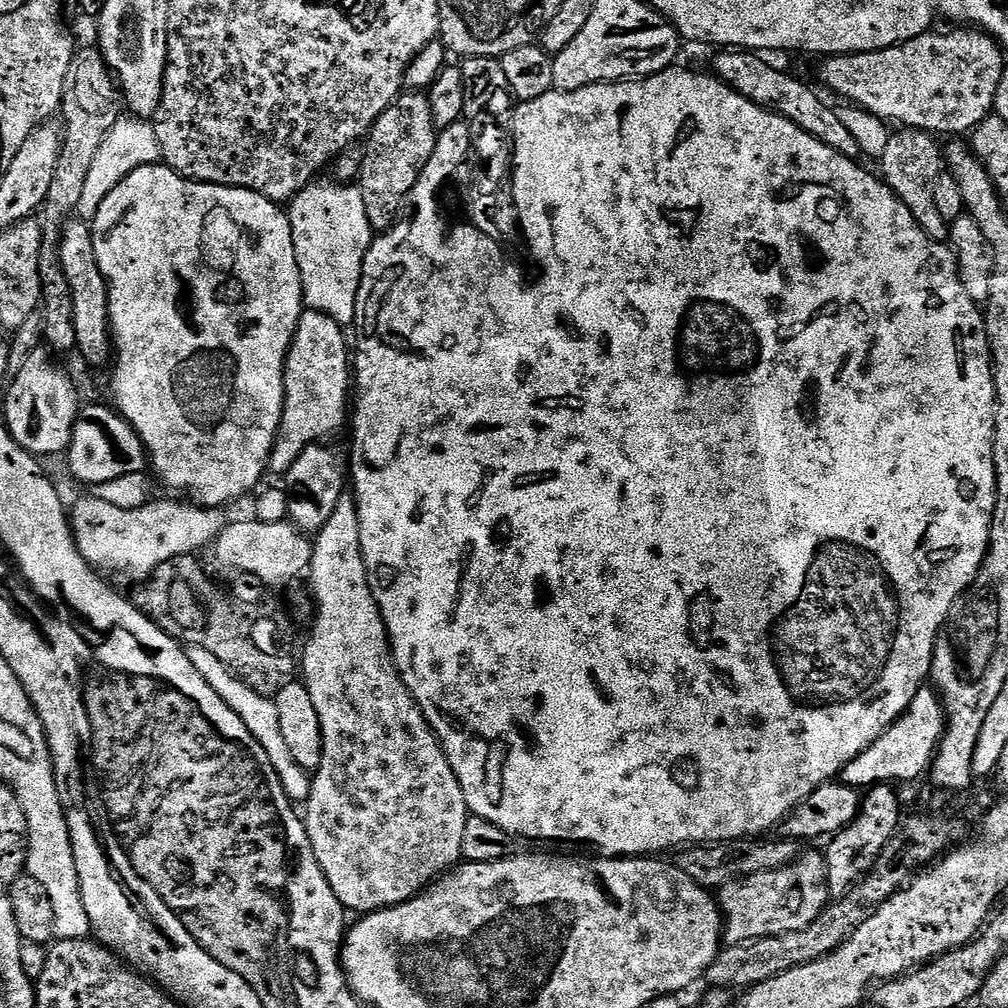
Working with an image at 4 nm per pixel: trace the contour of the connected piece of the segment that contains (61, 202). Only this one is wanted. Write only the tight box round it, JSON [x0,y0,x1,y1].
[40,47,122,352]

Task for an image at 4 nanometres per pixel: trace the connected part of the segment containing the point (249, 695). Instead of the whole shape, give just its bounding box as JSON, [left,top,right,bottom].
[187,647,312,802]

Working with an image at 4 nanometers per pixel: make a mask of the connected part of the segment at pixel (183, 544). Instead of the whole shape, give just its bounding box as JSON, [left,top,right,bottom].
[69,494,226,584]

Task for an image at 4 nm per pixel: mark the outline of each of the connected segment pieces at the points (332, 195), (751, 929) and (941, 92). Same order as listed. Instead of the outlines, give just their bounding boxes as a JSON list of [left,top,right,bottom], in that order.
[[286,182,374,326],[718,852,830,945],[820,28,1006,134]]

